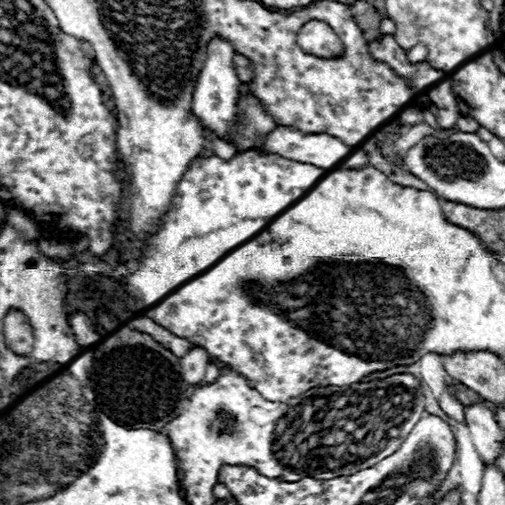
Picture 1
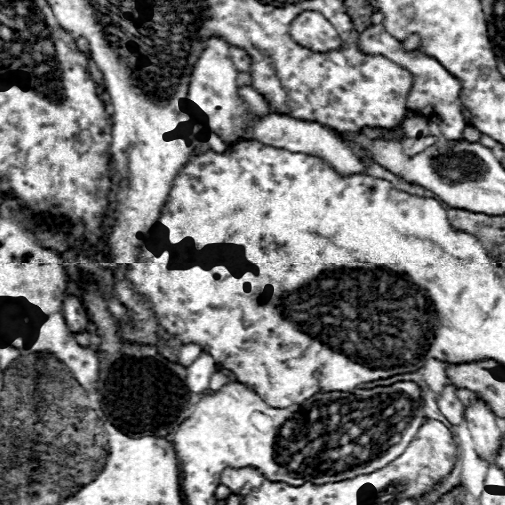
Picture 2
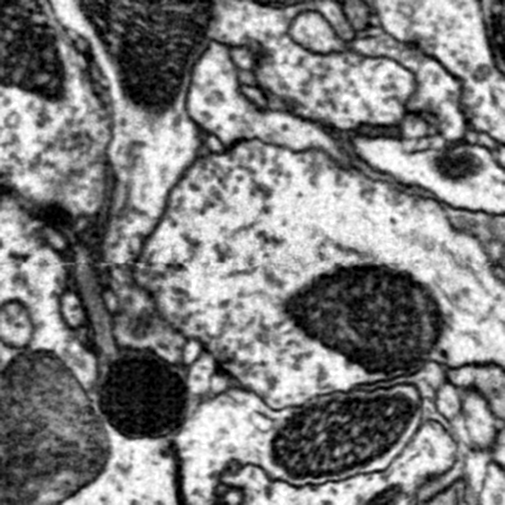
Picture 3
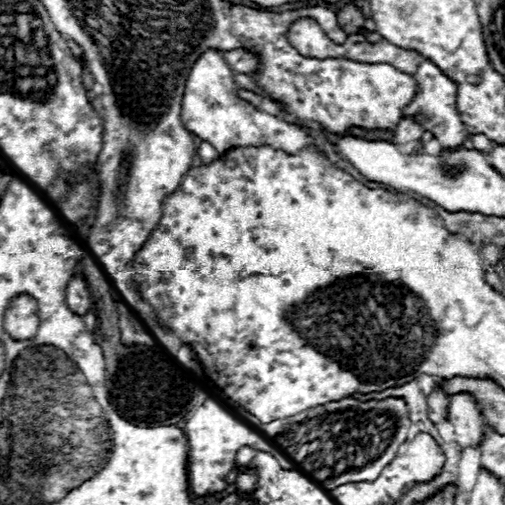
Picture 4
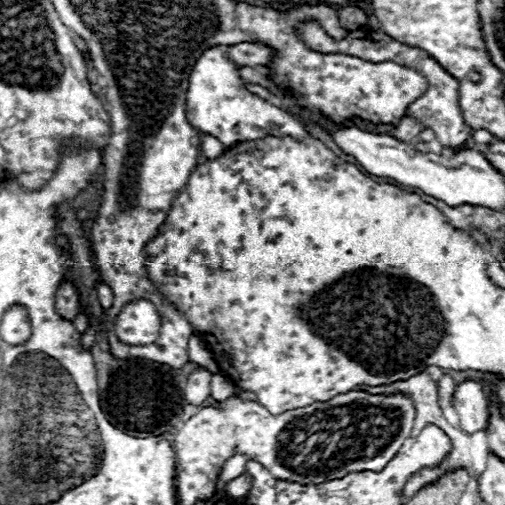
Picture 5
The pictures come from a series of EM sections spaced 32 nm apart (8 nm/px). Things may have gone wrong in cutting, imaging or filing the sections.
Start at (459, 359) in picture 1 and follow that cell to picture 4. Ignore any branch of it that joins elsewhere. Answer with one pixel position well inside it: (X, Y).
(501, 409)

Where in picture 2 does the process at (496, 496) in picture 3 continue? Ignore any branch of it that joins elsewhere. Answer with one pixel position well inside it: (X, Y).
(496, 504)

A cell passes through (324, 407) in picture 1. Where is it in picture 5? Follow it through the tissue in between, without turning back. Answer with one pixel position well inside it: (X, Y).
(321, 442)

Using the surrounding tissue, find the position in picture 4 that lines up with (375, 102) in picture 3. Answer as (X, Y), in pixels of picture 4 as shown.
(371, 107)

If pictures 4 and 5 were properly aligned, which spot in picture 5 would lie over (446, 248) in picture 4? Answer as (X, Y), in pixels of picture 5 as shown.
(451, 243)

